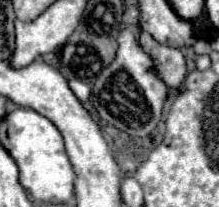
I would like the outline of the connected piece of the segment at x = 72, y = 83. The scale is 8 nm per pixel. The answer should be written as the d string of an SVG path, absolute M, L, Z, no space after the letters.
M69 80L69 88L73 90L73 94L75 94L81 102L85 102L85 100L89 98L89 94L91 94L91 88L89 88L85 82L81 82L81 80Z

